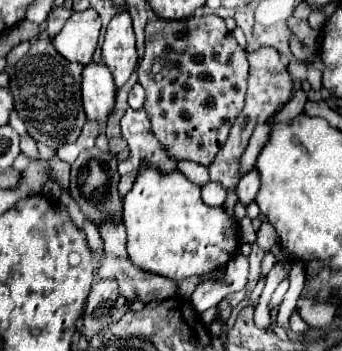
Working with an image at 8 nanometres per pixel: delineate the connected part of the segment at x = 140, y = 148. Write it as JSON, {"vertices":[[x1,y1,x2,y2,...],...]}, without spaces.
{"vertices":[[127,110,123,120,123,138,129,144,129,158,119,164,119,174,131,174,141,168,141,162,161,170,173,172,177,168,177,160,159,144,155,134,151,132,151,122,147,112,141,110]]}

